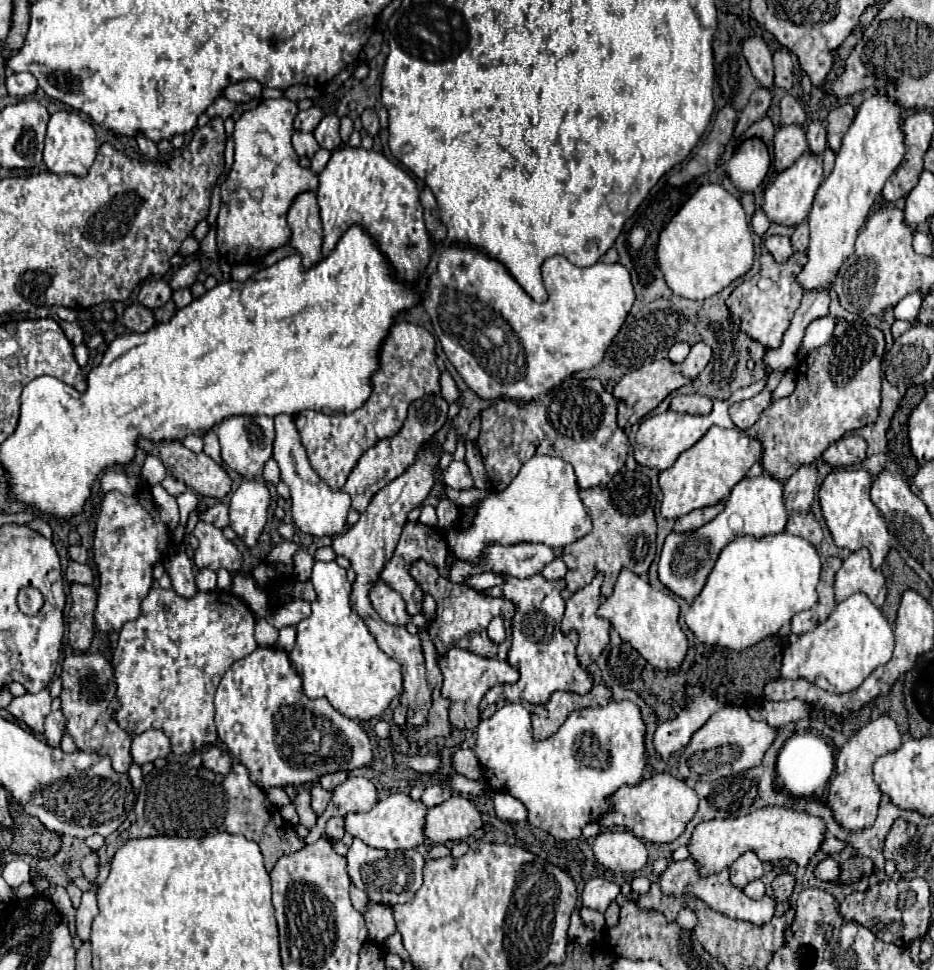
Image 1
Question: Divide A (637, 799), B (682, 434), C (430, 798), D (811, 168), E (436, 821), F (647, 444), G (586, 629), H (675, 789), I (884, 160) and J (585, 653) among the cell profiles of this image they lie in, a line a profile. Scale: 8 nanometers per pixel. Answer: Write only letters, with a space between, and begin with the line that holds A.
A H
B F
C
D
E
G J
I

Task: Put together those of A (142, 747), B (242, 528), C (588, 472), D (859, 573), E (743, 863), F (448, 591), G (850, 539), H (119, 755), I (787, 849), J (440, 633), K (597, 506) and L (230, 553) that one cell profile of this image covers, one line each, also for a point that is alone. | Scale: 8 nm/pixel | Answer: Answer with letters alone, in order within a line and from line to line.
A
B
C
D
E
F J
G
H
I
K
L

